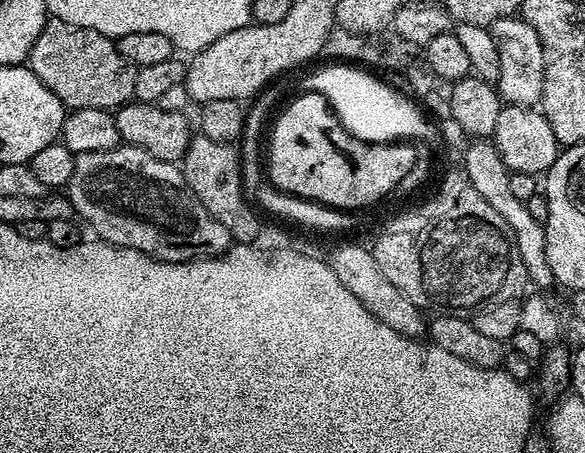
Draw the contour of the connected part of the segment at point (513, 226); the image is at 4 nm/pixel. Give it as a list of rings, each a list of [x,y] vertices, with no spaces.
[[[476,138],[469,144],[472,145],[462,154],[462,172],[464,176],[468,175],[467,183],[474,190],[478,190],[478,194],[482,194],[482,198],[486,198],[486,202],[490,202],[490,206],[496,211],[498,218],[502,218],[506,222],[511,238],[516,243],[518,254],[522,258],[522,266],[526,266],[529,281],[542,288],[540,290],[548,290],[544,288],[553,287],[554,281],[550,262],[546,258],[544,225],[539,224],[530,216],[525,201],[513,195],[513,191],[510,190],[510,173],[508,167],[502,162],[495,143],[488,138]]]

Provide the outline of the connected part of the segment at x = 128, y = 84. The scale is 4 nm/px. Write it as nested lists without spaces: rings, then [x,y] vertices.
[[[55,18],[49,19],[42,34],[38,34],[38,42],[34,42],[26,64],[68,110],[115,110],[129,103],[136,95],[136,68],[126,58],[122,58],[113,37],[98,34],[98,30],[93,28],[74,26]]]

